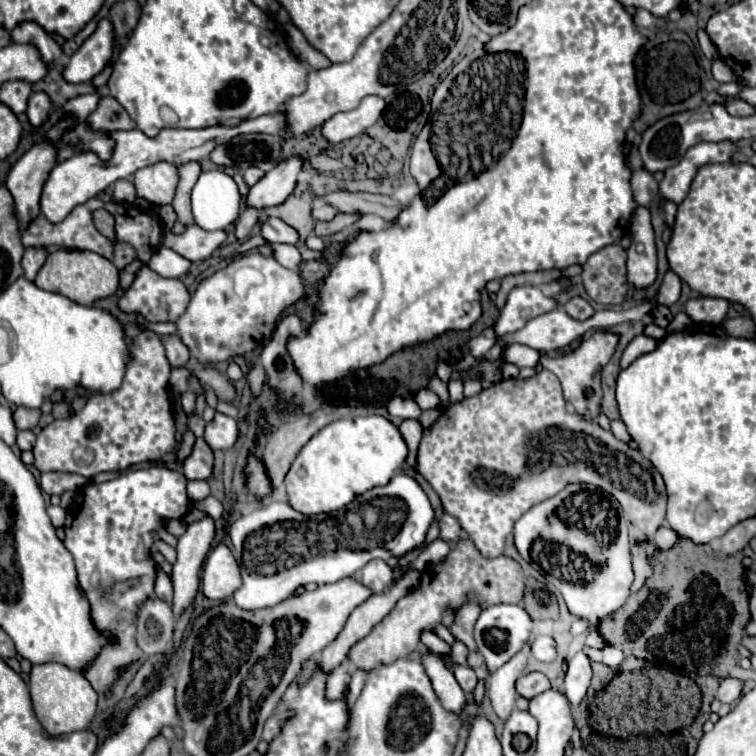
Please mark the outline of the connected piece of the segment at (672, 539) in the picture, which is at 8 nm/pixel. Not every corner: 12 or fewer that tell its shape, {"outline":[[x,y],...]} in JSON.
{"outline":[[666,524],[654,534],[658,550],[670,550],[680,536]]}

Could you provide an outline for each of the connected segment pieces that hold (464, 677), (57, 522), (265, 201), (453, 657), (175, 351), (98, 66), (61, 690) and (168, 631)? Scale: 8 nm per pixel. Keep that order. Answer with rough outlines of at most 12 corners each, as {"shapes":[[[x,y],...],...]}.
{"shapes":[[[454,666],[454,676],[462,690],[473,693],[478,684],[474,670]],[[48,506],[54,528],[62,528],[66,510],[60,506]],[[302,156],[278,162],[250,188],[248,206],[282,204],[292,194]],[[460,640],[450,644],[448,660],[452,664],[466,664],[468,648]],[[178,334],[160,336],[168,362],[184,366],[190,358]],[[102,18],[64,68],[72,84],[90,82],[110,60],[114,26]],[[58,662],[32,666],[30,696],[50,736],[84,730],[98,692]],[[156,596],[138,608],[136,644],[162,654],[174,634],[170,604]]]}

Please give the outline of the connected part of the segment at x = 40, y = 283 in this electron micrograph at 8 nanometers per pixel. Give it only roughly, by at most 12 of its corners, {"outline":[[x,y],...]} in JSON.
{"outline":[[88,250],[48,254],[34,284],[90,306],[118,270]]}

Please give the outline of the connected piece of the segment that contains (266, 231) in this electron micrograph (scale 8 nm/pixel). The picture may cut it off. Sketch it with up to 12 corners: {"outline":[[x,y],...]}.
{"outline":[[266,218],[260,236],[270,244],[296,244],[298,232],[278,218]]}

